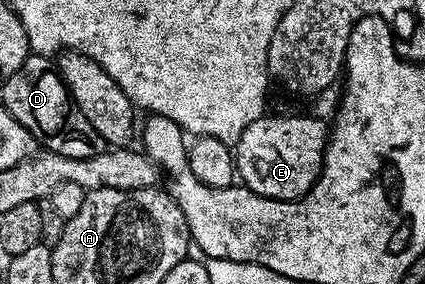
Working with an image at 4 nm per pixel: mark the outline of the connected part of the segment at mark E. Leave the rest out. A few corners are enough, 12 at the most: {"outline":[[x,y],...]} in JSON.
{"outline":[[307,112],[253,120],[238,181],[298,202],[323,172],[329,126]]}

